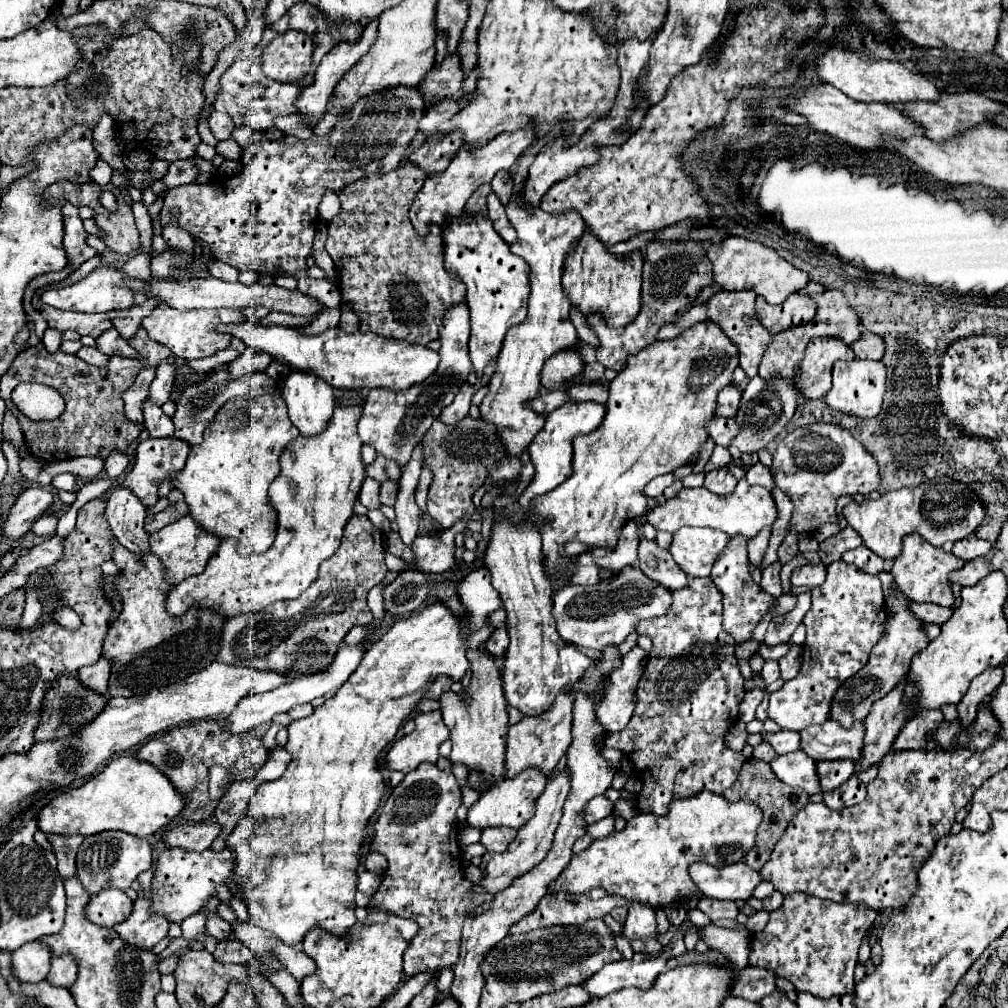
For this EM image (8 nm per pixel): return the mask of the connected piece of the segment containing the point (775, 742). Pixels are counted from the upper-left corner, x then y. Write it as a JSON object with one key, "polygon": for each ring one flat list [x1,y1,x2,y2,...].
{"polygon":[[762,731,762,739,768,741,776,751,778,755,784,755,784,753,792,753,792,751,800,751,800,735,796,731,778,731,774,735]]}

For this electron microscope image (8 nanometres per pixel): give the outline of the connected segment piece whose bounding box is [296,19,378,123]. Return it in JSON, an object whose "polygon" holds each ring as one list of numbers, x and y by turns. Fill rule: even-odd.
{"polygon":[[374,19,368,25,364,25,364,33,358,43,354,43,354,45,340,43,322,59,322,63,316,69,314,83,308,89,304,89,296,101,296,109,300,113,306,113,312,123,316,123,316,119,320,119,326,113,328,99,330,99,336,83,342,79,342,75,354,63,358,63,362,55,368,53,370,45,378,37,376,31,378,31,378,21]]}

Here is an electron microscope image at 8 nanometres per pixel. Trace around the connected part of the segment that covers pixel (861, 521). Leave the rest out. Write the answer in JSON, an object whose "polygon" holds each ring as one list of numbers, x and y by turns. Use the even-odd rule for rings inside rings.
{"polygon":[[932,479,920,487,904,487,884,493,880,499,864,499,862,503,850,503,842,509,848,525,860,533,864,545,882,559,896,559,902,551,904,535,918,533,928,543,942,547,944,543,960,541,976,531,986,517,980,497,956,479],[930,511,930,517,926,517]]}

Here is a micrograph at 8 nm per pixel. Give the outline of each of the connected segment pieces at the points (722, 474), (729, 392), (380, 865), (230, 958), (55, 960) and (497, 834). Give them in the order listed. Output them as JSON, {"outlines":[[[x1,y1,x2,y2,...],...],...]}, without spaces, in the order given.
{"outlines":[[[720,467,720,469,706,473,704,487,716,495,728,495,736,487,736,477,726,467]],[[730,383,728,387,724,387,724,391,720,391,718,395,718,407,716,407,716,415,720,417,736,417,738,407,740,407,740,399,742,399,742,389,734,383]],[[368,853,364,859,364,867,376,875,382,875,386,871,386,857,380,853]],[[234,939,234,941,224,941,224,943,218,943,216,951,214,951,214,959,220,961,220,963,248,963,252,957,250,951,246,951,246,947]],[[70,955,52,957,52,969,46,981,50,981,56,987,70,987,76,981,76,975,78,975,78,965]],[[488,827,488,831,482,831,480,843,486,847,486,851,502,853,502,851,506,851,506,847,512,843,514,837,516,837,516,829]]]}

